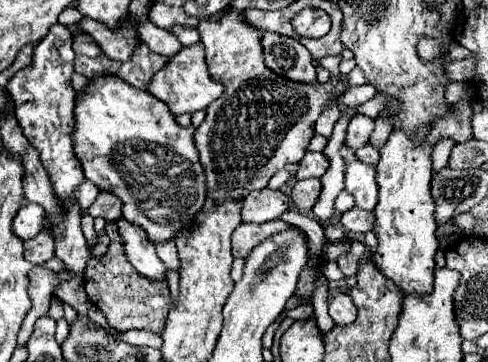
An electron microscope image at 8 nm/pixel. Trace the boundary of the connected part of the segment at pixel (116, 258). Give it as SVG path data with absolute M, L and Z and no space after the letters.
M107 223L107 233L111 239L109 251L101 259L91 259L85 267L85 291L107 317L107 323L117 331L131 331L131 329L149 329L149 331L163 331L167 313L171 309L171 291L167 281L149 281L141 277L129 265L125 251L121 247L121 239L117 237L115 223Z

